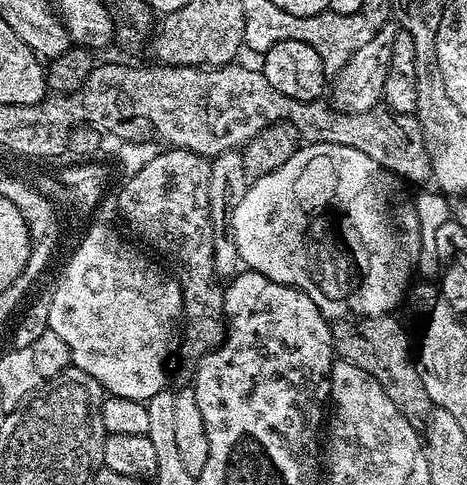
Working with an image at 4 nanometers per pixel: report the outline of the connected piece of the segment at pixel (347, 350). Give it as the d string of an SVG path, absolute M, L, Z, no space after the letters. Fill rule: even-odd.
M388 314L336 319L331 324L331 347L335 349L338 359L361 366L365 374L377 381L381 390L389 394L389 402L397 406L399 413L412 422L419 422L419 419L422 421L432 411L433 405L429 394L425 394L425 386L413 359L412 341L411 344L407 341L402 326L395 318L394 315Z

